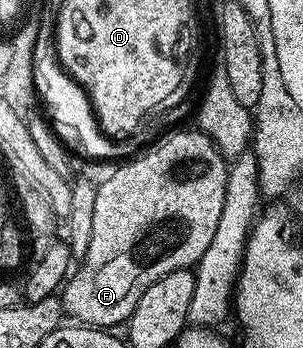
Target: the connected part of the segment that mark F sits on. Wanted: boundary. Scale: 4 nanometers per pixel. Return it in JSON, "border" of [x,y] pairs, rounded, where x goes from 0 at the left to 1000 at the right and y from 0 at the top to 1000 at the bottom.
{"border":[[[653,376],[578,382],[515,428],[462,437],[396,474],[406,474],[396,486],[373,489],[343,520],[323,523],[294,721],[267,741],[274,764],[264,773],[257,764],[224,793],[201,830],[218,908],[287,940],[403,937],[439,905],[452,871],[465,871],[465,848],[479,848],[505,813],[587,773],[647,764],[703,695],[743,586],[752,454]]]}

